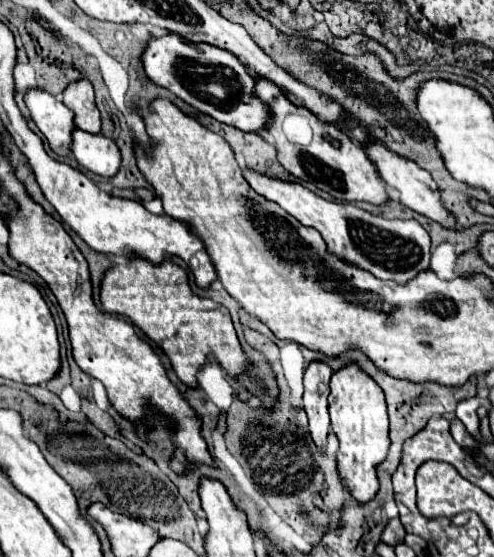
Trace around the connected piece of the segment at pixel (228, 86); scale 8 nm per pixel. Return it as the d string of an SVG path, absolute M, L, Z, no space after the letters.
M166 34L146 42L142 62L146 76L154 84L170 90L198 112L204 112L218 122L236 126L244 132L258 132L264 128L268 108L264 108L264 102L256 102L256 98L252 98L252 76L232 52L228 54L228 50L204 42L192 44L178 34Z

